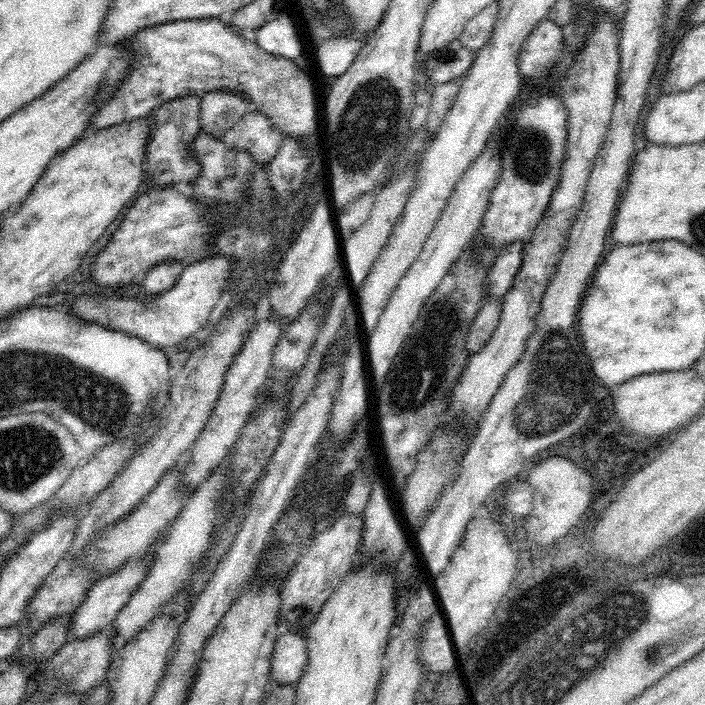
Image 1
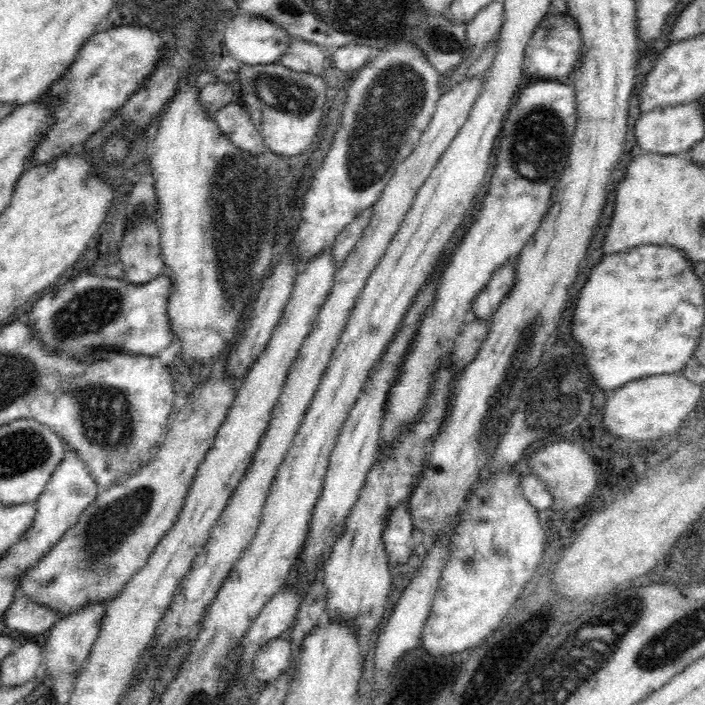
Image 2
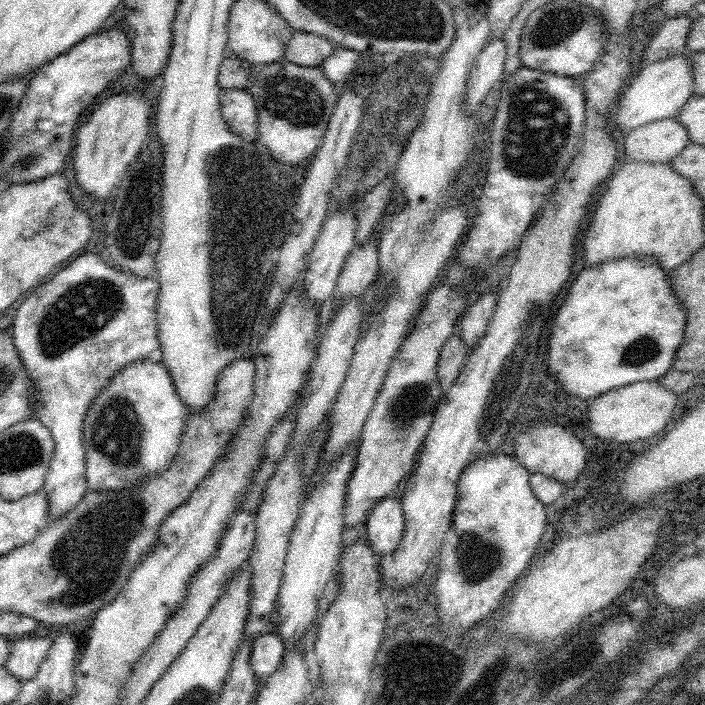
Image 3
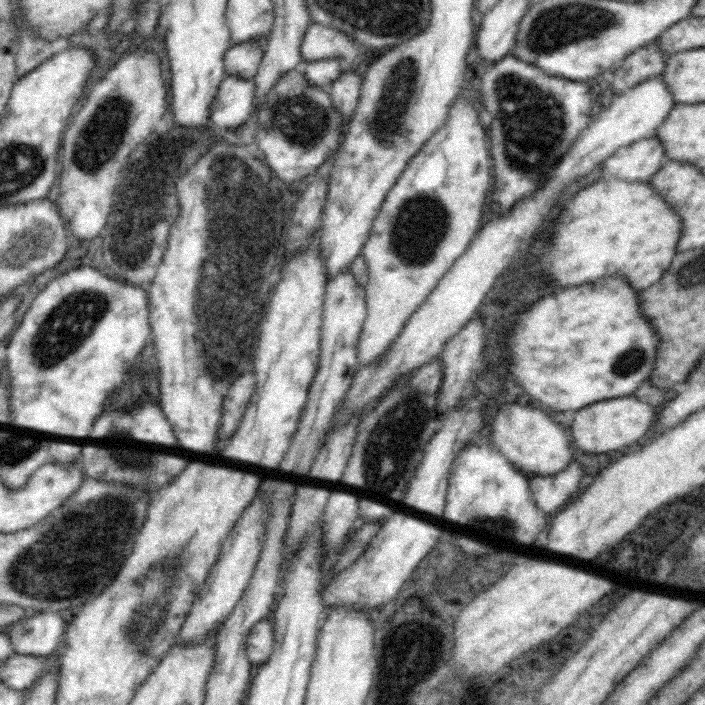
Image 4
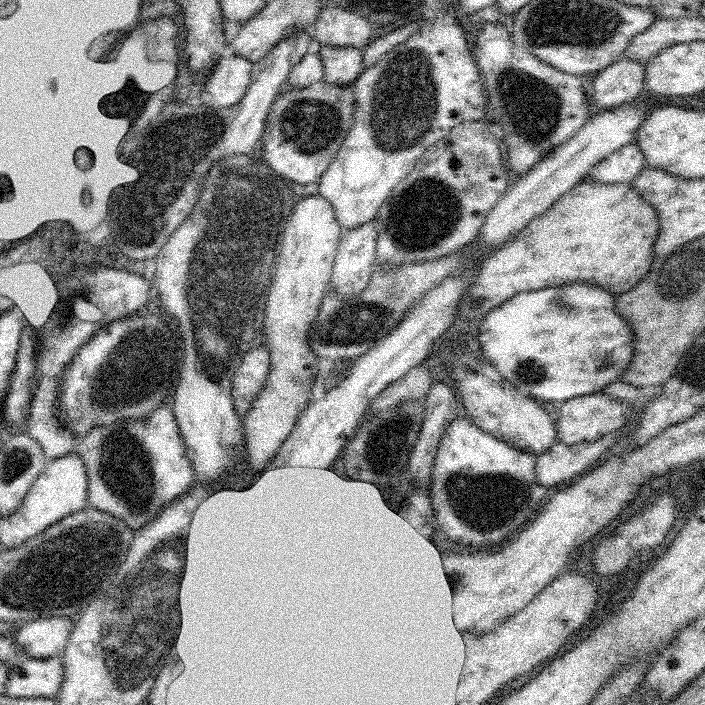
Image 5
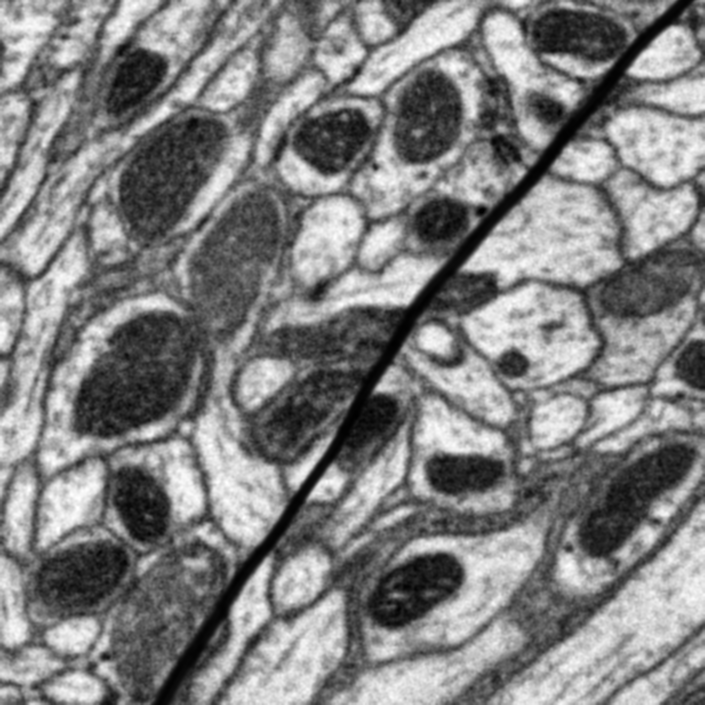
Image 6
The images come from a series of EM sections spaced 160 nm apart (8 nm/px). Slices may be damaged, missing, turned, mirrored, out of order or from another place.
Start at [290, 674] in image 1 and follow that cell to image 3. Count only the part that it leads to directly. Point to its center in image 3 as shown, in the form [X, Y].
[267, 654]

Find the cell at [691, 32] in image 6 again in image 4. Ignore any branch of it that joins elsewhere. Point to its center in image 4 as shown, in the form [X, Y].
[699, 76]

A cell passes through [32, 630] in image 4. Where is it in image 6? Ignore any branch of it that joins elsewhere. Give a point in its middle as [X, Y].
[75, 636]

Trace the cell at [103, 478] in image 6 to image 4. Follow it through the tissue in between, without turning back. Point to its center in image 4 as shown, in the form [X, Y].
[5, 511]

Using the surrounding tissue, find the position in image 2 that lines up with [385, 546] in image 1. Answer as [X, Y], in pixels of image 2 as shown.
[365, 552]

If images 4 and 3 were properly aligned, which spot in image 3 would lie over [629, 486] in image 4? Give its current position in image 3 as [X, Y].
[632, 474]

